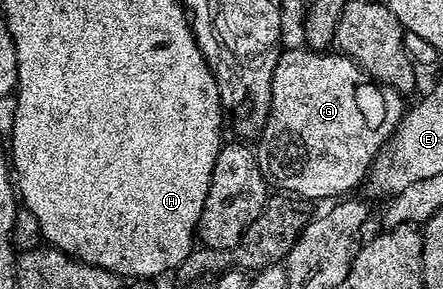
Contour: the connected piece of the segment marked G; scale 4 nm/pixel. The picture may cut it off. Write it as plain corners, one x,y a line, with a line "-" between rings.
300,47
301,49
286,48
279,60
275,63
275,75
271,79
271,103
269,104
269,114
267,115
267,123
261,128
259,136
255,141
255,152
257,154
257,162
259,163
259,171
265,176
266,182
270,186
273,185
274,190
280,191
285,195
296,195
301,199
308,199
310,202
317,201
320,197
333,197
332,199
344,198
351,189
357,184
366,180
369,168
372,167
377,152
382,149
385,142
389,140
389,134
397,130
402,117
407,112
407,105
404,105
402,94
396,89
382,88
373,78
368,77
357,62
351,57
346,57
340,51
318,51
308,47

